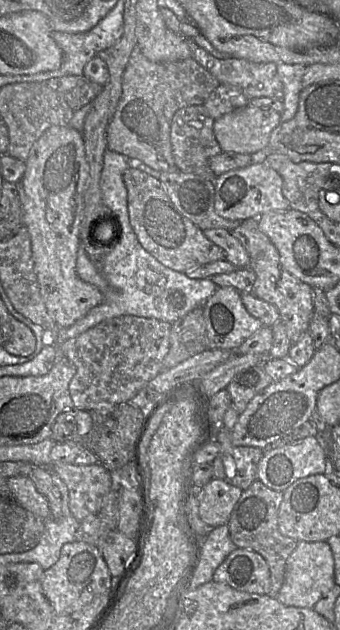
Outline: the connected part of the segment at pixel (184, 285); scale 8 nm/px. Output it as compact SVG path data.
M107 149L104 154L103 170L101 175L102 203L105 209L105 215L111 213L116 217L117 241L114 242L104 253L99 263L94 263L85 251L88 244L89 232L93 222L98 219L96 211L84 209L83 219L80 225L80 247L77 252L76 273L80 279L95 286L102 294L102 302L92 308L84 317L68 328L56 328L56 345L63 343L70 338L74 338L88 329L98 325L100 322L125 315L133 315L144 318L155 318L171 324L181 320L192 310L203 307L203 303L216 291L216 284L209 278L194 279L186 273L172 270L148 253L139 243L136 234L130 224L128 212L127 189L123 180L123 174L131 166L131 160L126 156Z

